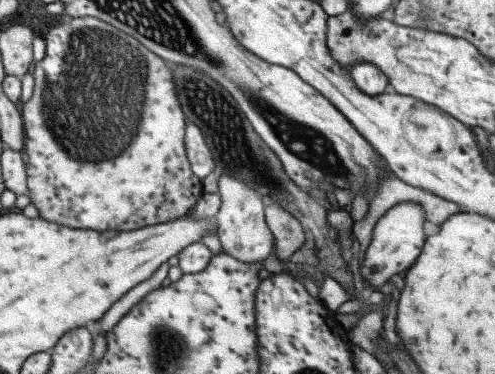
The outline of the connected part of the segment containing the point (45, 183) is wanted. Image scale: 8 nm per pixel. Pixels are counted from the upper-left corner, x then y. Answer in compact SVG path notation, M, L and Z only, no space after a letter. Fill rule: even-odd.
M90 17L64 18L60 25L46 31L44 43L46 44L44 57L42 60L36 61L31 68L33 94L31 99L23 104L20 111L24 137L23 152L28 155L28 162L25 166L28 188L26 196L29 197L30 203L36 207L40 217L46 221L54 221L54 223L72 227L72 229L82 227L82 229L104 231L104 229L114 227L120 231L130 231L130 229L164 223L164 221L188 214L204 191L201 186L202 181L191 172L185 156L184 145L182 145L184 113L182 113L178 99L176 99L172 73L170 73L170 69L166 69L164 61L160 57L156 57L154 53L150 53L146 47L142 47L130 35L124 35L122 31Z

